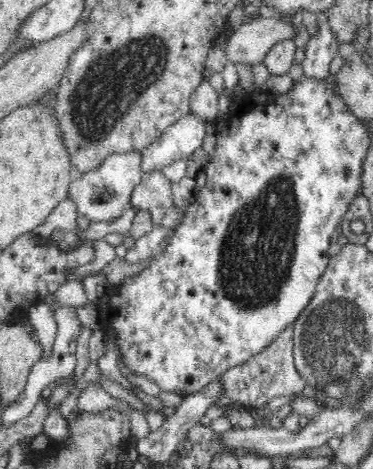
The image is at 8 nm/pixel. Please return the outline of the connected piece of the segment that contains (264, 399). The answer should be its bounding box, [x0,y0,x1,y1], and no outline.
[216,326,308,410]

